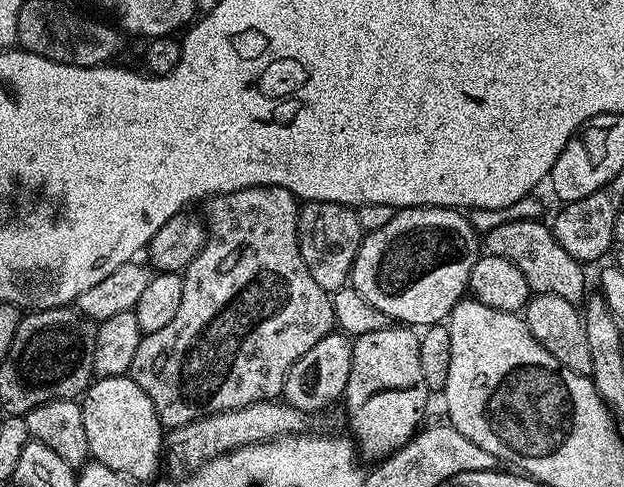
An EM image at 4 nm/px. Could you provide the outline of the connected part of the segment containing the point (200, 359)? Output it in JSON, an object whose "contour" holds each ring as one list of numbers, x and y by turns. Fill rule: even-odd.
{"contour":[[256,186,229,192,227,196,215,196,206,206,207,217,205,216,205,219,208,221,206,244,181,273,180,310,176,310,176,318,172,318,172,322,168,322,168,326,143,335,140,346,136,350,136,358,132,358,132,366,128,373,136,382,136,386,140,386,140,390,144,390,144,394,148,394,148,398,152,398,152,406,156,410,159,420,162,421,163,429,166,430,183,428,185,424,192,423,200,416,240,410,261,400,278,400,282,396,282,387,290,367,301,356,308,354,308,350,312,350,312,346,316,346,316,342,320,342,320,338,324,338,336,328,331,293,323,290,316,283,316,278,312,278,312,274,308,274,308,266,304,266,304,262,300,258,300,246,298,245,300,201,297,196,280,186]]}

